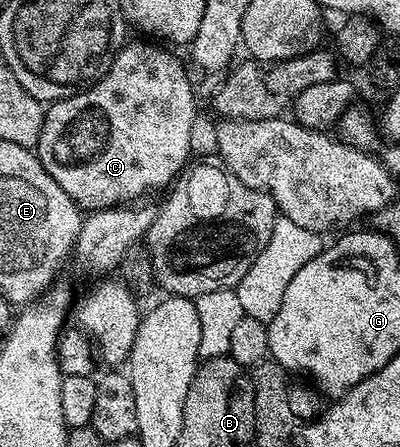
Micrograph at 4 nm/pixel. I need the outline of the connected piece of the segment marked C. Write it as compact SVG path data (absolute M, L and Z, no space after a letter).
M144 38L136 39L140 40L134 41L133 44L132 41L125 43L124 47L120 49L120 52L114 58L110 70L97 84L91 84L83 92L76 92L72 96L67 96L64 100L51 101L47 105L44 114L42 134L36 143L35 154L42 162L46 172L58 182L58 186L62 186L62 190L66 190L66 194L70 194L72 201L81 210L97 210L100 208L131 205L133 202L144 198L139 198L139 196L144 196L147 192L156 192L159 188L164 187L164 189L167 189L185 171L186 165L189 163L188 155L192 152L192 131L196 128L196 92L192 89L192 80L188 77L188 72L184 69L183 62L174 53L167 52L167 50L172 50L161 46L159 43L149 42Z

